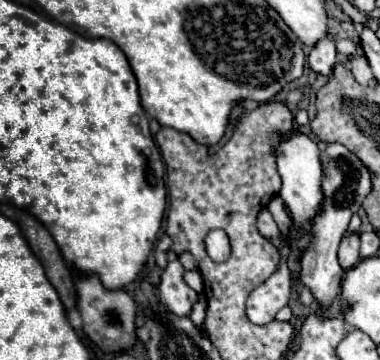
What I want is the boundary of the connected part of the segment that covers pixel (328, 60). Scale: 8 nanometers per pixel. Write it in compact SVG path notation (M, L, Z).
M326 34L326 38L322 38L320 42L316 42L316 46L312 48L312 52L308 54L308 64L314 72L328 76L334 68L334 64L338 61L338 52L336 42L334 42L334 34Z

